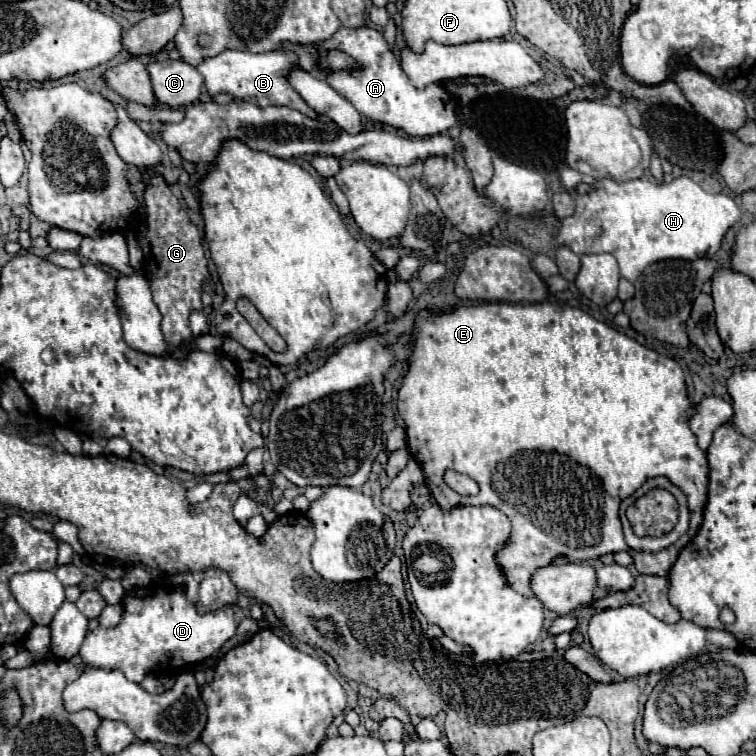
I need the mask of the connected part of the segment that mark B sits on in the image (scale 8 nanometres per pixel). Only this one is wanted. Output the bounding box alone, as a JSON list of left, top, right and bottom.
[195,50,317,118]

